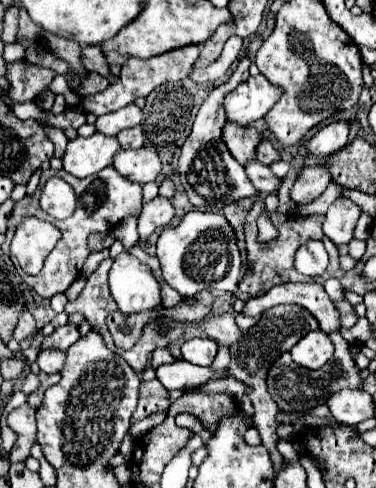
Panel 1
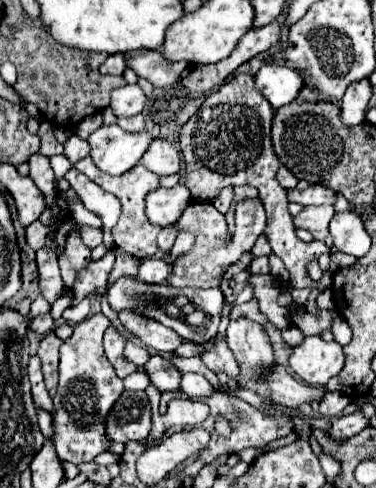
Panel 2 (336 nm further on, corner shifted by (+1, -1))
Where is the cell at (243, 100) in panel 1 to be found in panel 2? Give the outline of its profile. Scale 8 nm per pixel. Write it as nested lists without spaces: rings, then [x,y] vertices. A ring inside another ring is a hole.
[[[267,64],[255,74],[255,88],[269,100],[273,108],[281,108],[295,100],[303,88],[303,78],[289,66]]]

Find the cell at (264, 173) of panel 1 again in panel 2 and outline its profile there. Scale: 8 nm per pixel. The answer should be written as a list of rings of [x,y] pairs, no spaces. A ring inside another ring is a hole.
[[[315,184],[307,190],[289,190],[287,192],[287,200],[289,202],[299,202],[303,206],[311,206],[311,204],[333,204],[335,200],[335,192],[321,186],[321,184]]]

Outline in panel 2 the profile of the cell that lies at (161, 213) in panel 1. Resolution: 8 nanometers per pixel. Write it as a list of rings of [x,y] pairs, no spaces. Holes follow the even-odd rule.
[[[177,184],[173,188],[157,188],[151,190],[145,198],[145,214],[151,224],[163,228],[179,220],[189,202],[191,194],[183,184]]]

